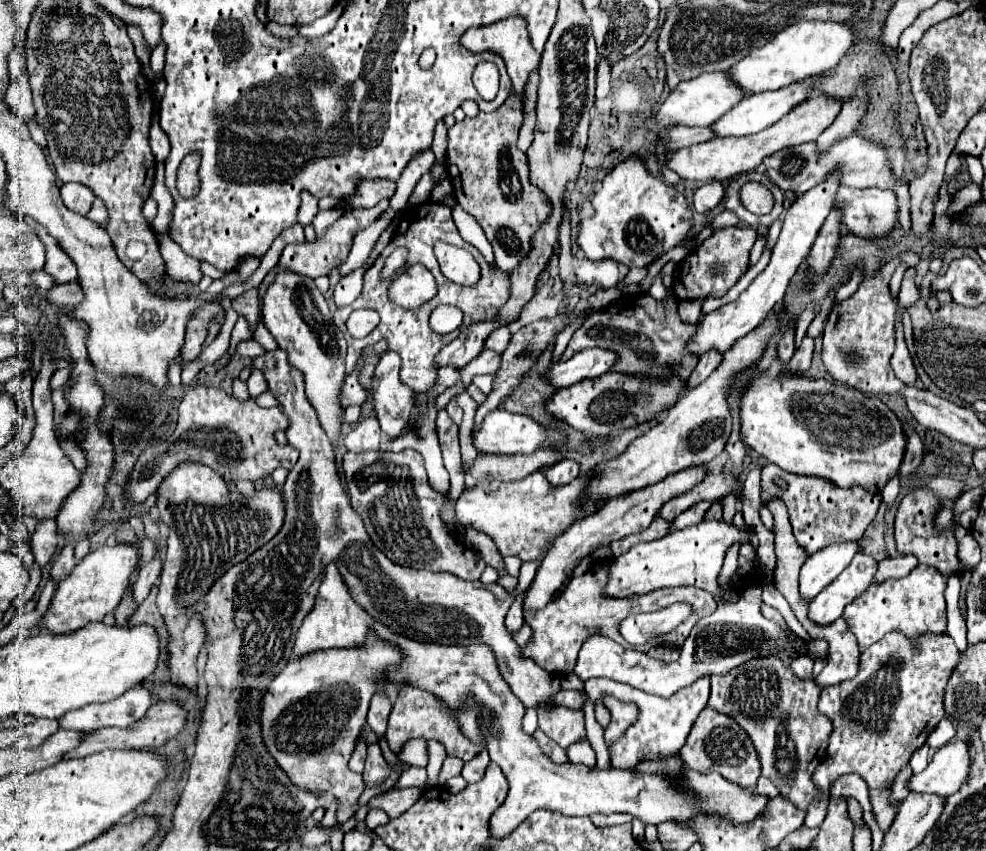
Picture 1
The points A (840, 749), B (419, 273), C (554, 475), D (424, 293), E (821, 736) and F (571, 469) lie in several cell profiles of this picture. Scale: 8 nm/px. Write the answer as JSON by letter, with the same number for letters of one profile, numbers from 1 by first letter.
{"A":1,"B":2,"C":3,"D":2,"E":4,"F":3}

